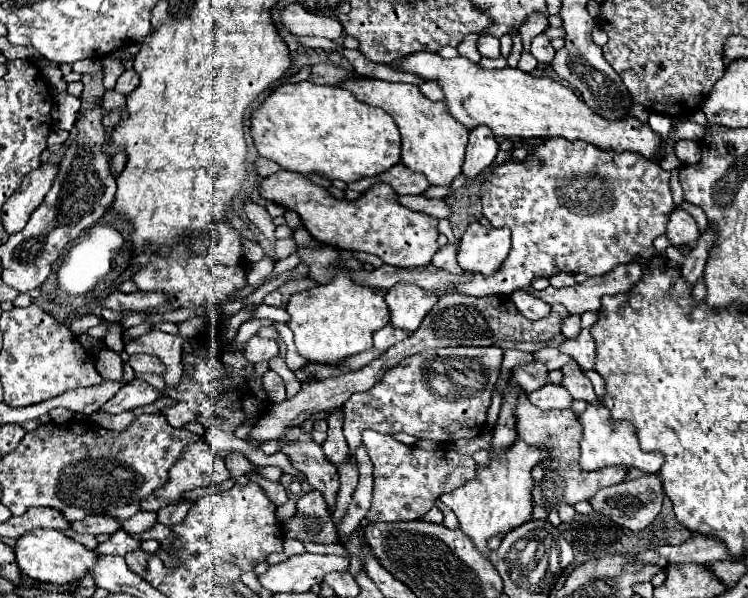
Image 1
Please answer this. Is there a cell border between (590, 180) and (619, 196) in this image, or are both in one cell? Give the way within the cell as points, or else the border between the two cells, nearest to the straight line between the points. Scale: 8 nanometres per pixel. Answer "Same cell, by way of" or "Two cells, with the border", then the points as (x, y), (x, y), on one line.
Same cell, by way of (608, 185)

